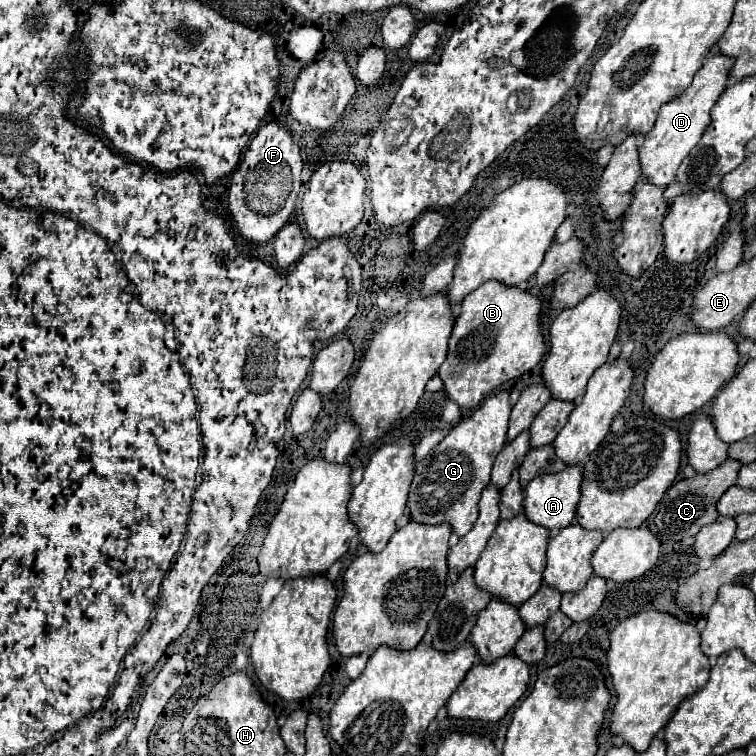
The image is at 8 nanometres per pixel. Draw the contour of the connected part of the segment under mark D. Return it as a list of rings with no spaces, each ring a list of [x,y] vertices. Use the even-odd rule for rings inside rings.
[[[713,55],[705,59],[705,65],[697,71],[691,87],[683,91],[679,99],[673,99],[671,103],[663,105],[659,109],[659,117],[655,127],[643,137],[643,143],[639,147],[639,163],[643,177],[653,185],[667,185],[675,181],[675,171],[683,157],[699,143],[699,135],[703,135],[707,123],[711,121],[711,107],[719,99],[719,95],[725,91],[729,81],[729,69],[733,59],[725,55]]]

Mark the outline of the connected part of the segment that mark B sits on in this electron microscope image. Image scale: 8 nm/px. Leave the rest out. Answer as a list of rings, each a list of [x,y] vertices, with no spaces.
[[[487,281],[471,291],[455,317],[449,353],[439,369],[445,395],[461,409],[477,409],[505,381],[531,371],[547,351],[539,313],[541,299],[519,287],[503,287],[499,281]]]

